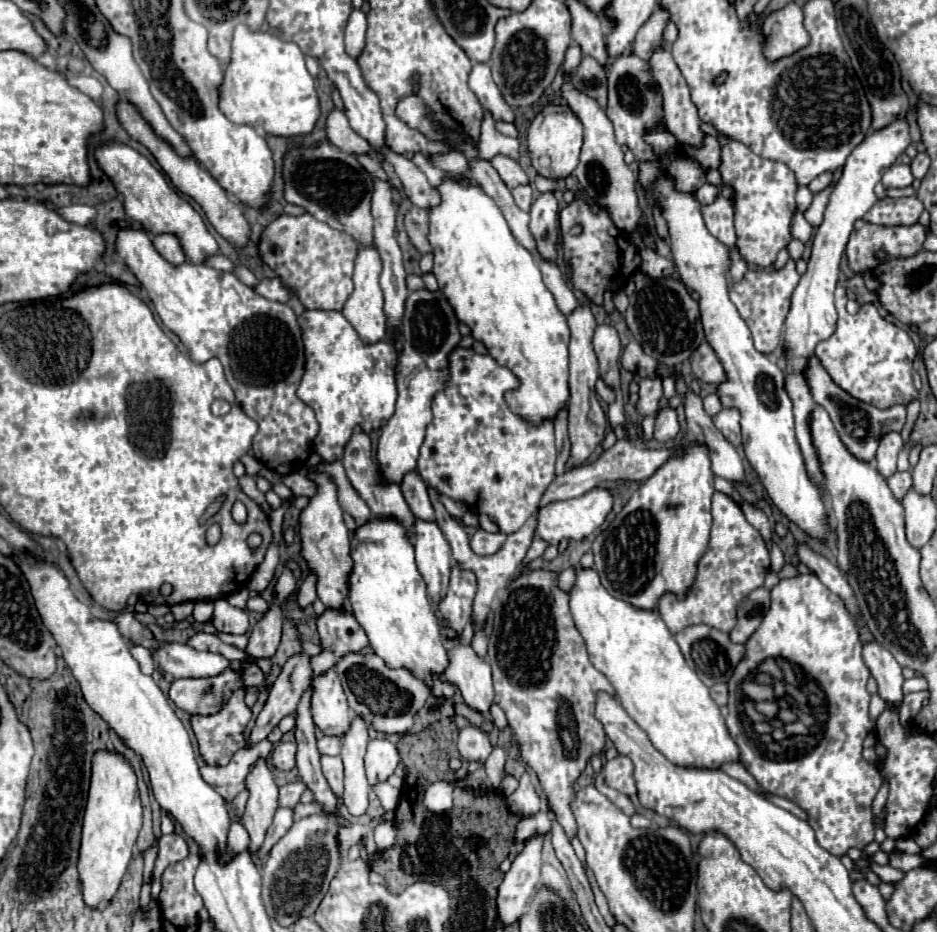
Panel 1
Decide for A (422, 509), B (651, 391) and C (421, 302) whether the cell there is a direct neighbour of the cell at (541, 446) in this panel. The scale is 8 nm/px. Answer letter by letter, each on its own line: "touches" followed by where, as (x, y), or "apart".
A: touches (421, 477)
B: apart
C: touches (431, 405)

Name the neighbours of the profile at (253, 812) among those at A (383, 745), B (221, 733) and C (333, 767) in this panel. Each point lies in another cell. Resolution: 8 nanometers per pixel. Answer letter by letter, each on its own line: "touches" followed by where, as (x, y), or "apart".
A: apart
B: apart
C: apart

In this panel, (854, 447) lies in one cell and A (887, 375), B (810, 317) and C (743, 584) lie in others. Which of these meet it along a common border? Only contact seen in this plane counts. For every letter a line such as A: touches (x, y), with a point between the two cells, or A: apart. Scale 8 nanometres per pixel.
A: touches (851, 394)
B: touches (808, 382)
C: apart

